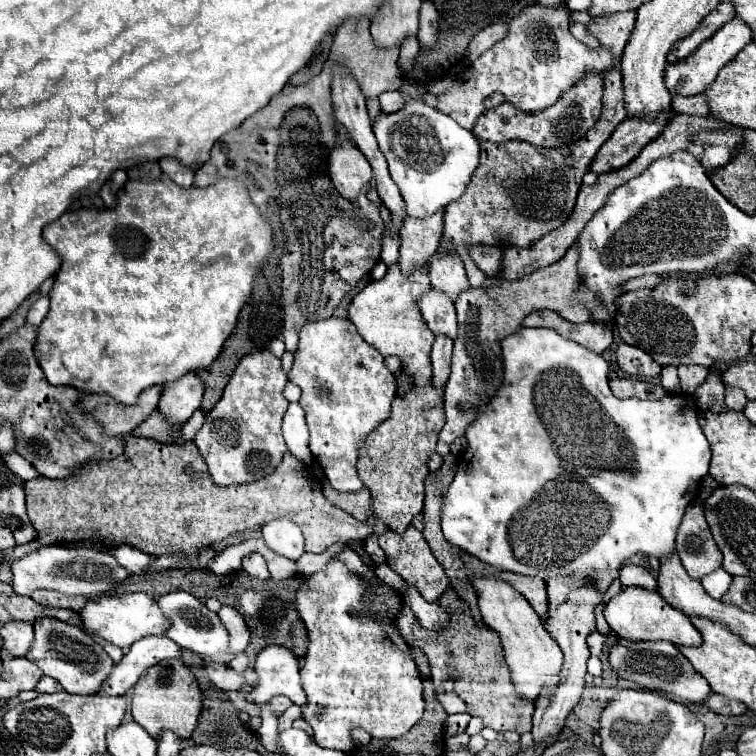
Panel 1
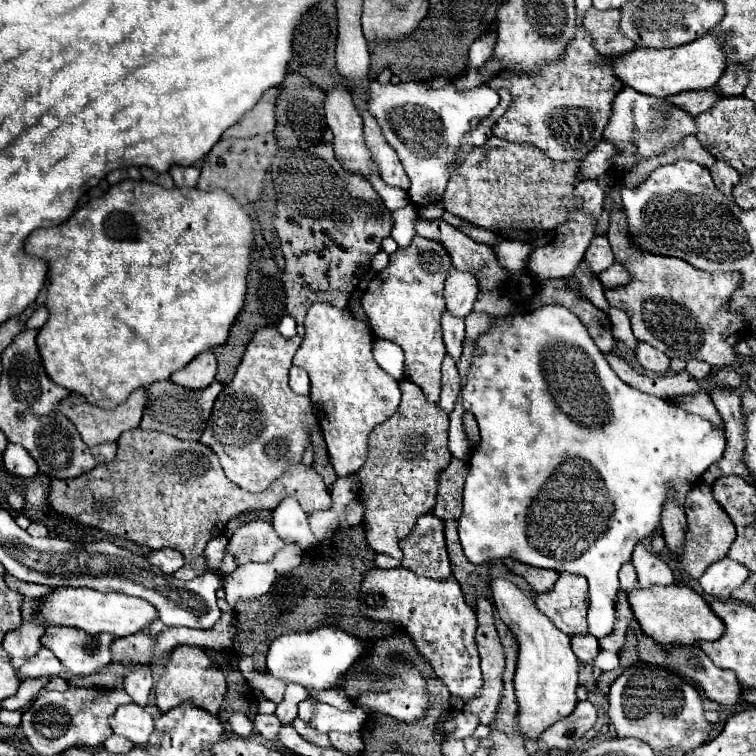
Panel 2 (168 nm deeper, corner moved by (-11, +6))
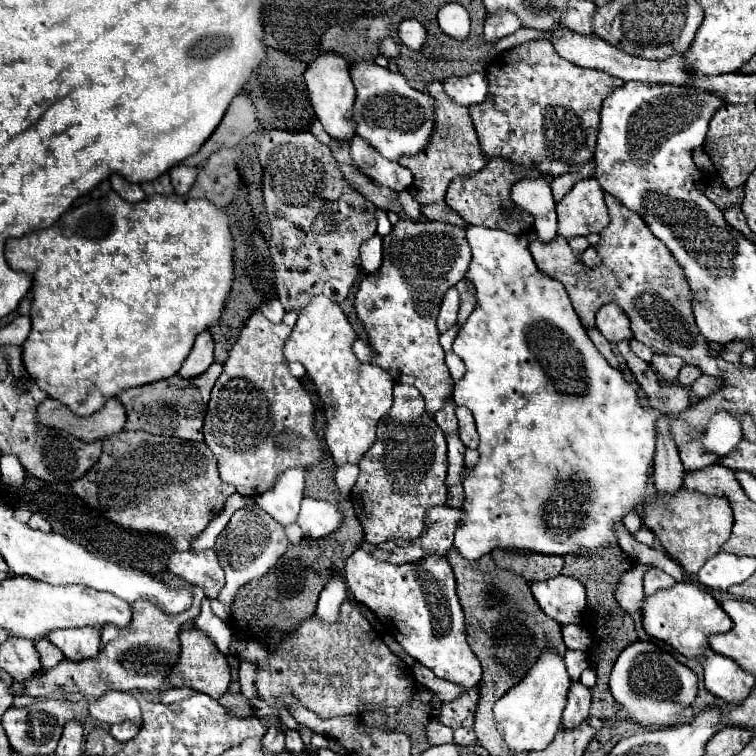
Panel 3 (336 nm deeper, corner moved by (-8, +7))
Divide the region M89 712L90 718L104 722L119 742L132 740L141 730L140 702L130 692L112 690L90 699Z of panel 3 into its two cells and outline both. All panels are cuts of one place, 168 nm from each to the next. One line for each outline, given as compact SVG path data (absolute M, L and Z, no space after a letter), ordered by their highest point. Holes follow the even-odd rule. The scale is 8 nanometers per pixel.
M105 692L89 700L90 718L104 722L106 726L119 724L125 721L142 723L140 702L130 692Z
M131 721L121 722L107 726L110 735L114 736L119 742L128 742L137 736L141 730L142 723L134 723Z

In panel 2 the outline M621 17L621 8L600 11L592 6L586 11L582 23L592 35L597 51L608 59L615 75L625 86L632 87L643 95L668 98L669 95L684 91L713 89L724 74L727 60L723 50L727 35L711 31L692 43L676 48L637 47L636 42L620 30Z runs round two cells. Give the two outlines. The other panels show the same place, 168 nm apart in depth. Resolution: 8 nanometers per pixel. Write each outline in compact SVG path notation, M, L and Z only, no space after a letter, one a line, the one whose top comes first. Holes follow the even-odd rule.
M592 6L582 20L585 29L592 35L595 48L608 61L627 56L637 47L636 42L620 30L621 17L621 8L600 11Z
M711 31L692 43L676 48L636 47L634 51L627 53L627 56L611 60L609 64L625 86L632 87L643 95L668 98L669 95L684 91L713 89L727 66L723 51L725 41L727 41L727 35Z

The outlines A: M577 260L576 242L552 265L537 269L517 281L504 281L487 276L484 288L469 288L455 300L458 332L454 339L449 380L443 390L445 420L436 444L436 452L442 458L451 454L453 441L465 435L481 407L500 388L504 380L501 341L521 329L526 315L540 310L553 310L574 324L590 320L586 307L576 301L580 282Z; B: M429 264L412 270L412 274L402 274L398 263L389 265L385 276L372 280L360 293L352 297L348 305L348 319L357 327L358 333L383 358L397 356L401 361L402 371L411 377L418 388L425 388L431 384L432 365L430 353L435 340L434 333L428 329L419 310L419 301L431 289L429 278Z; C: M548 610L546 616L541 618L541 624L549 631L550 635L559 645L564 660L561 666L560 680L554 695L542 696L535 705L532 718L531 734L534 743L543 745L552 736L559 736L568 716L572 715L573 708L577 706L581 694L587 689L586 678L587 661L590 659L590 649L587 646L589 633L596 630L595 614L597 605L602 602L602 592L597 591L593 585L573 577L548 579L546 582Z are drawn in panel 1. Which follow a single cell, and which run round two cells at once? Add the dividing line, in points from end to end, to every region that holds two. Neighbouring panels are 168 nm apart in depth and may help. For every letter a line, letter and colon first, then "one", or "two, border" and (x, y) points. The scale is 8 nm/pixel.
A: one
B: one
C: one

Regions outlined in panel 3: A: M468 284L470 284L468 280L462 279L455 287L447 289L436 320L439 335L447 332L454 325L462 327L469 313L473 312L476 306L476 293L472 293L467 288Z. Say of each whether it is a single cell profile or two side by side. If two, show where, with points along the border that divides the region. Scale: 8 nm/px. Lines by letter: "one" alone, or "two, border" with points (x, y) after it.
A: two, border (456, 287), (459, 295), (456, 324)

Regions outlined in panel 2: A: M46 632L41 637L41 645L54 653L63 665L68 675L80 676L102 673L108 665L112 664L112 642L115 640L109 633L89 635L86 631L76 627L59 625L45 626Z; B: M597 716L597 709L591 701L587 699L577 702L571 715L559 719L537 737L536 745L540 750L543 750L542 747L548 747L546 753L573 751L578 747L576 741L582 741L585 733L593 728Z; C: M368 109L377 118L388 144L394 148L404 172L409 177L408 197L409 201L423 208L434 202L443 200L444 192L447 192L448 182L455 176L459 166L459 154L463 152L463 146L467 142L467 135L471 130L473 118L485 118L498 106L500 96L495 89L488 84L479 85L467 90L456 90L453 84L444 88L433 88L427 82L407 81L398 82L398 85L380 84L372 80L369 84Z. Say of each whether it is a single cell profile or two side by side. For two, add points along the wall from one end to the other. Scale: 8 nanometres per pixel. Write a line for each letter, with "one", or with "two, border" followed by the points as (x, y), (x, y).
A: one
B: one
C: one

